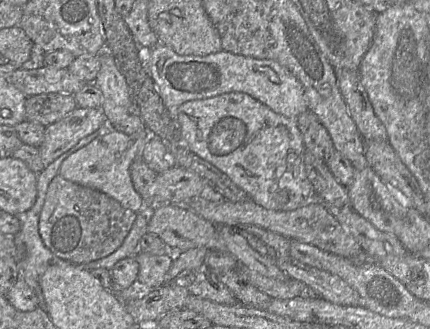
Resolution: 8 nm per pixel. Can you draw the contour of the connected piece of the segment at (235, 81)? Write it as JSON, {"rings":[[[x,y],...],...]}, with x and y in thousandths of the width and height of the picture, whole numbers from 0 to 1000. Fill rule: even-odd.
{"rings":[[[367,131],[347,161],[344,222],[400,356],[407,356],[412,328],[435,307],[535,280],[577,286],[635,340],[677,362],[691,362],[716,334],[698,246],[667,207],[628,179],[598,179],[519,152],[479,170],[423,170]]]}

